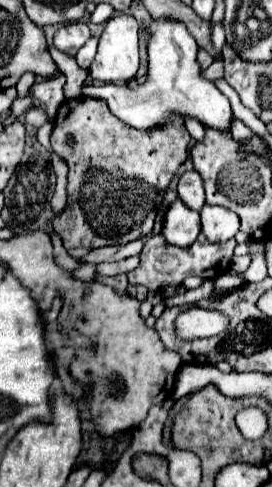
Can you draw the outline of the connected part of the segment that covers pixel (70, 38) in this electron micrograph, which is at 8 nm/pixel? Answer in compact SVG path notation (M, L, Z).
M84 21L64 23L54 35L54 47L60 49L62 53L76 55L76 51L90 39L90 35L92 33Z

